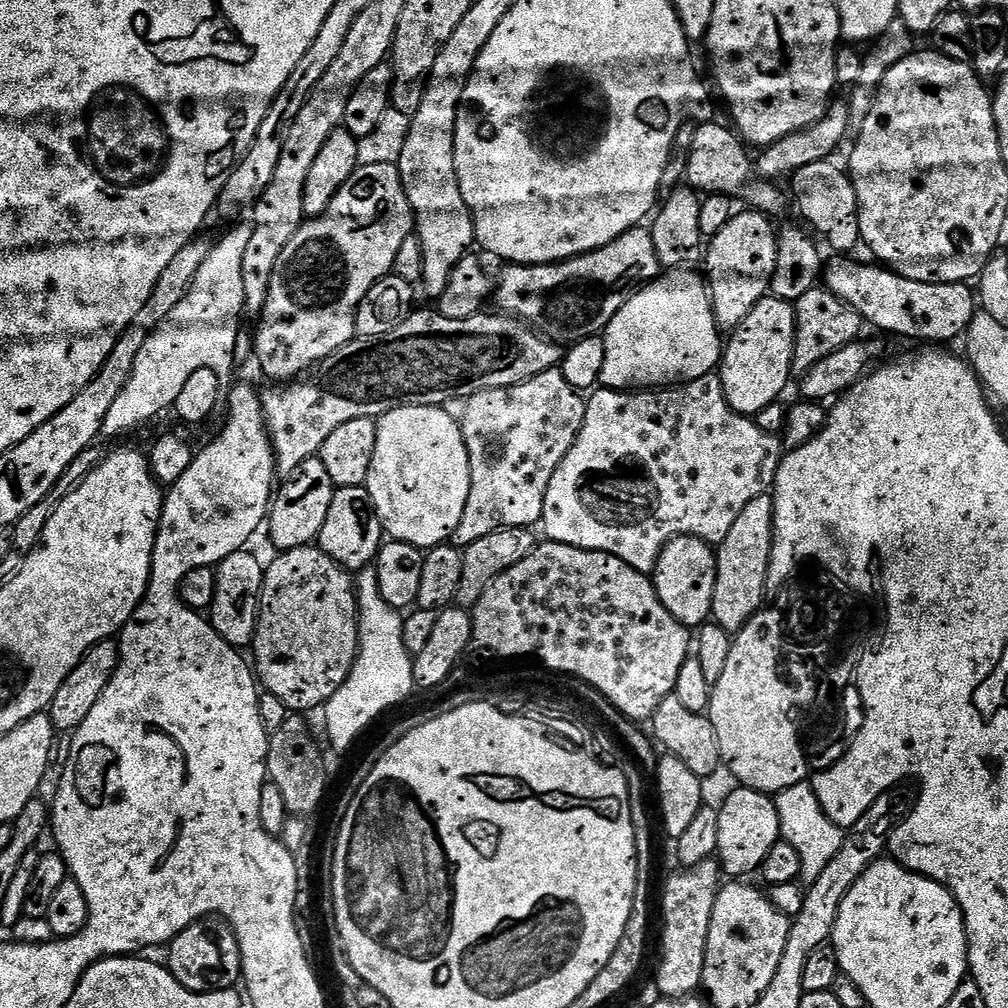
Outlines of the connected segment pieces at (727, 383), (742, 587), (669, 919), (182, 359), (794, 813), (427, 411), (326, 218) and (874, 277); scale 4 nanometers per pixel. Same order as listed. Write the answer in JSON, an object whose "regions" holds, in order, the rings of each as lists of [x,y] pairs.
{"regions":[[[[771,294],[764,296],[742,318],[738,327],[731,329],[722,348],[718,375],[726,402],[738,414],[755,418],[766,406],[777,403],[780,395],[793,379],[792,359],[796,341],[796,306],[793,301],[780,300]]],[[[771,495],[754,498],[754,502],[749,502],[746,510],[738,514],[734,526],[730,526],[730,534],[726,534],[726,538],[715,549],[716,581],[711,619],[718,626],[722,626],[722,630],[733,634],[741,632],[746,622],[750,622],[750,618],[754,618],[754,614],[765,607],[773,522],[774,506]]],[[[715,859],[679,871],[664,884],[664,957],[654,985],[655,991],[669,1000],[693,995],[702,985],[710,918],[714,914],[716,893],[722,887],[722,869]]],[[[237,223],[220,241],[212,244],[202,270],[194,278],[186,298],[170,310],[170,318],[146,338],[130,382],[118,394],[106,422],[102,422],[100,436],[124,436],[135,428],[151,422],[155,416],[171,409],[176,403],[183,384],[198,370],[214,370],[221,378],[228,378],[236,360],[236,339],[240,336],[240,316],[245,315],[242,290],[242,258],[250,242],[251,223]]],[[[805,782],[798,786],[790,786],[786,790],[775,793],[776,809],[778,810],[778,822],[780,823],[780,835],[794,850],[798,852],[798,859],[802,862],[800,877],[805,885],[813,884],[830,866],[834,854],[842,850],[842,842],[846,835],[845,829],[838,827],[822,810],[818,802],[818,794],[814,794],[811,783]]],[[[406,406],[390,410],[376,420],[378,443],[374,445],[374,462],[370,462],[370,474],[366,485],[374,510],[380,519],[380,527],[392,540],[413,544],[427,550],[451,541],[458,522],[462,522],[462,510],[466,510],[466,498],[470,498],[470,462],[468,447],[459,423],[443,406]]],[[[394,164],[360,165],[354,170],[354,174],[350,174],[350,182],[346,182],[346,186],[342,186],[342,190],[338,190],[338,194],[334,194],[334,202],[330,202],[326,214],[305,219],[294,234],[294,238],[290,238],[290,242],[286,242],[286,250],[282,250],[282,254],[278,254],[278,266],[274,266],[274,274],[270,280],[270,294],[266,296],[266,306],[258,317],[260,325],[256,328],[256,360],[260,363],[261,370],[272,379],[269,381],[291,382],[305,375],[317,364],[323,362],[327,356],[334,354],[339,348],[346,346],[354,339],[356,336],[356,311],[362,298],[366,298],[366,294],[370,294],[370,286],[374,286],[383,276],[392,272],[394,258],[398,258],[398,249],[402,247],[402,242],[406,242],[408,236],[413,235],[413,232],[412,207],[406,198],[406,190],[402,186],[400,169]]],[[[836,254],[831,257],[833,260],[823,265],[822,268],[822,284],[823,287],[827,288],[828,291],[833,292],[835,296],[838,298],[842,298],[842,302],[846,302],[846,306],[850,306],[856,313],[861,316],[865,322],[865,325],[871,326],[873,324],[874,327],[877,328],[880,332],[889,332],[892,336],[905,336],[908,340],[924,340],[920,342],[927,342],[932,346],[944,346],[949,342],[947,340],[956,340],[959,341],[961,337],[963,337],[964,333],[968,331],[968,327],[970,326],[970,322],[974,318],[974,314],[978,310],[978,296],[975,291],[972,292],[967,283],[962,284],[935,284],[934,282],[914,282],[910,278],[906,278],[905,276],[900,276],[898,273],[893,272],[891,268],[886,268],[881,266],[879,263],[871,262],[872,264],[863,264],[860,260],[852,260],[856,258],[849,258],[844,254]]]]}

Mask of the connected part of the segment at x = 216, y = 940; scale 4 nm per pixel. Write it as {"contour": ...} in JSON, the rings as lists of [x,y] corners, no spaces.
{"contour":[[[218,916],[196,920],[189,928],[182,930],[182,934],[174,937],[166,952],[168,971],[191,992],[226,992],[235,989],[244,975],[236,931],[227,920],[221,920]]]}

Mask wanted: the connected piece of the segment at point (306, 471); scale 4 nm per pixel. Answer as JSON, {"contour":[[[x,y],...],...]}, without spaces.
{"contour":[[[319,455],[306,458],[298,470],[283,477],[284,485],[277,487],[270,511],[266,517],[266,532],[272,544],[280,552],[289,552],[295,548],[309,547],[319,537],[322,522],[326,522],[326,514],[330,514],[330,502],[334,498],[337,487],[326,471]]]}

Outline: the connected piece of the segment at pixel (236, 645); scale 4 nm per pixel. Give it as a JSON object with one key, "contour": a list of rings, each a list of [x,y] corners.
{"contour":[[[241,550],[230,554],[230,558],[215,565],[215,569],[216,589],[214,590],[214,602],[210,609],[212,629],[230,647],[237,650],[251,649],[260,617],[260,591],[264,585],[265,565],[260,564],[259,558],[251,556],[248,550]]]}

